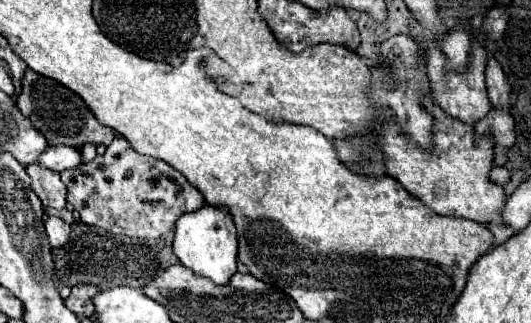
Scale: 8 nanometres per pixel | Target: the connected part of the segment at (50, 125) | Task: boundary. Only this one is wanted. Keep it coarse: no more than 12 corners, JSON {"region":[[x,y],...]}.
{"region":[[30,68],[16,104],[50,146],[116,132],[78,94]]}

